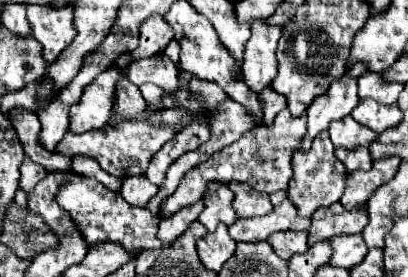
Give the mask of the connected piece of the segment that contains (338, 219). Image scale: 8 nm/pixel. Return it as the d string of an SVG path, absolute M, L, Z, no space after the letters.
M335 203L331 207L317 209L311 217L311 227L309 227L309 245L331 239L335 235L353 235L361 233L363 227L367 225L367 207L363 209L343 209L343 205Z

